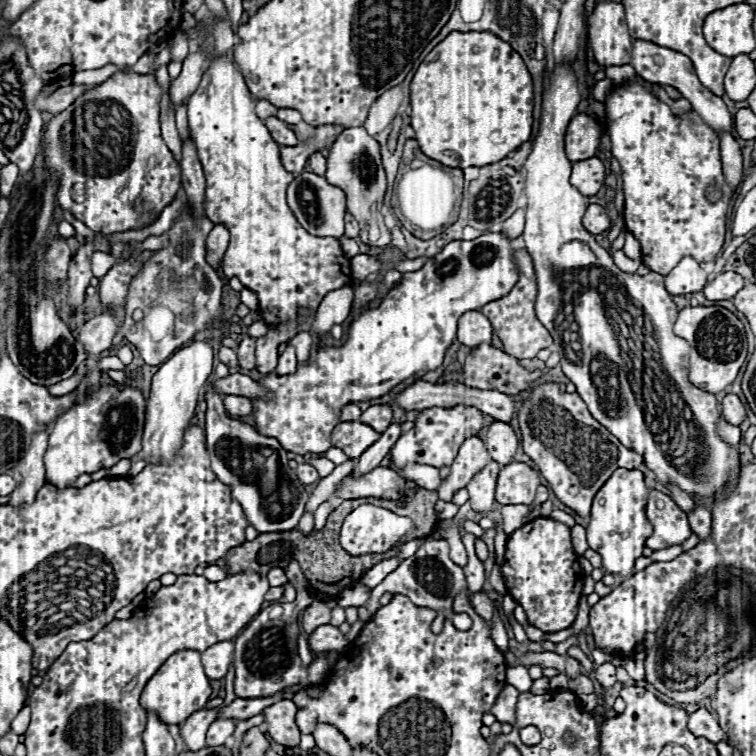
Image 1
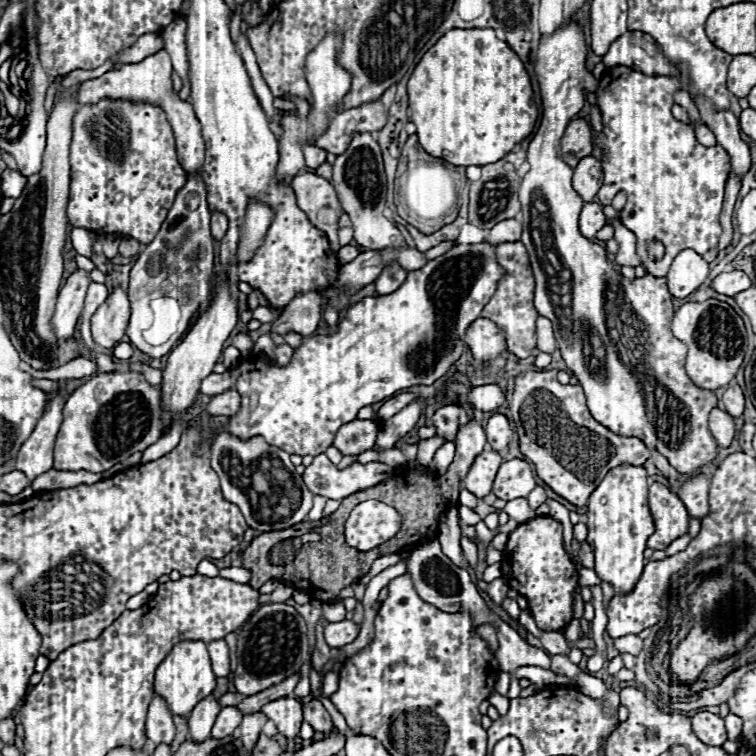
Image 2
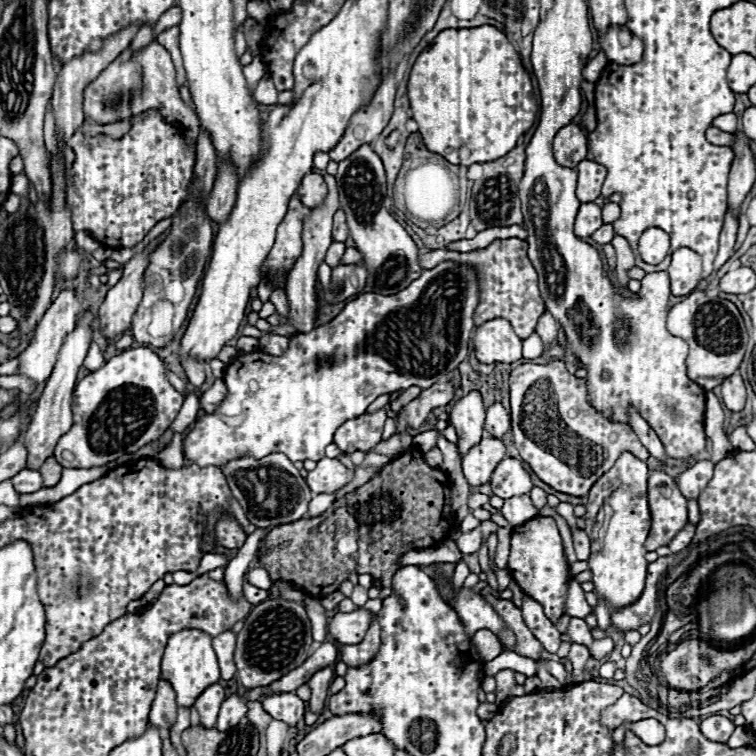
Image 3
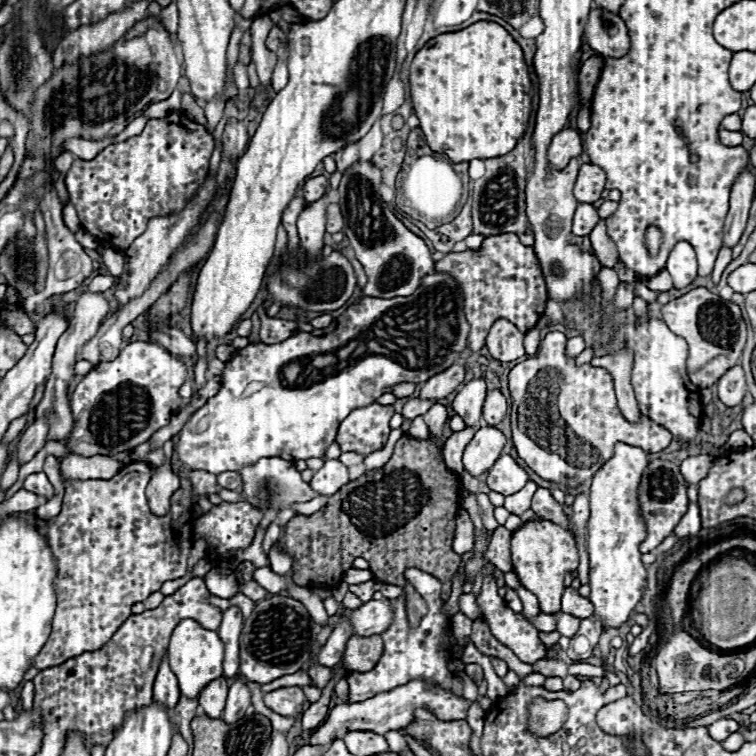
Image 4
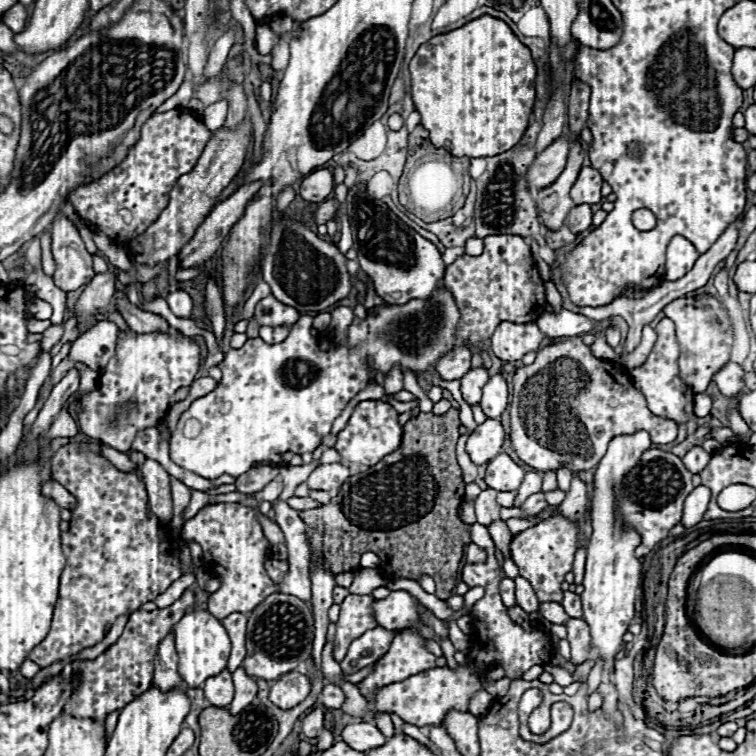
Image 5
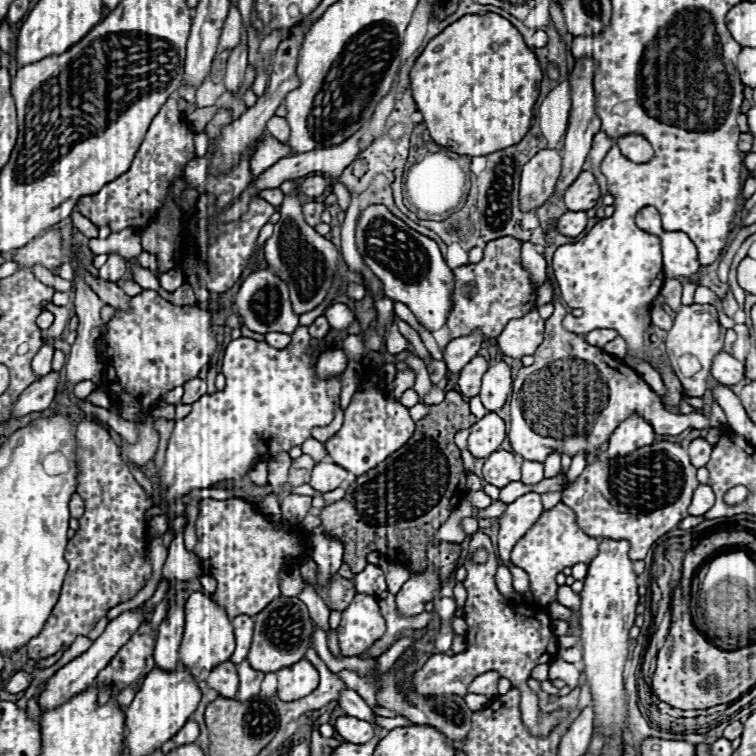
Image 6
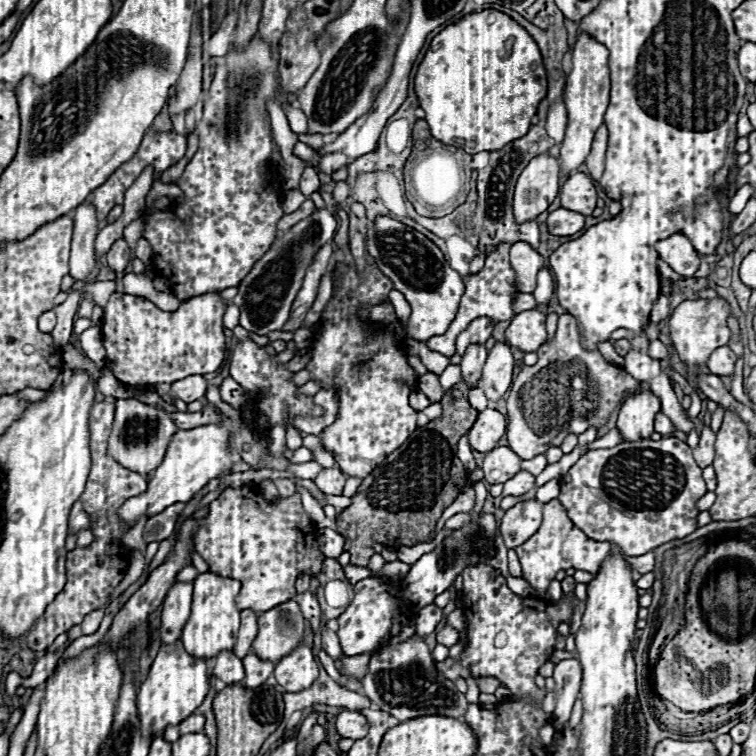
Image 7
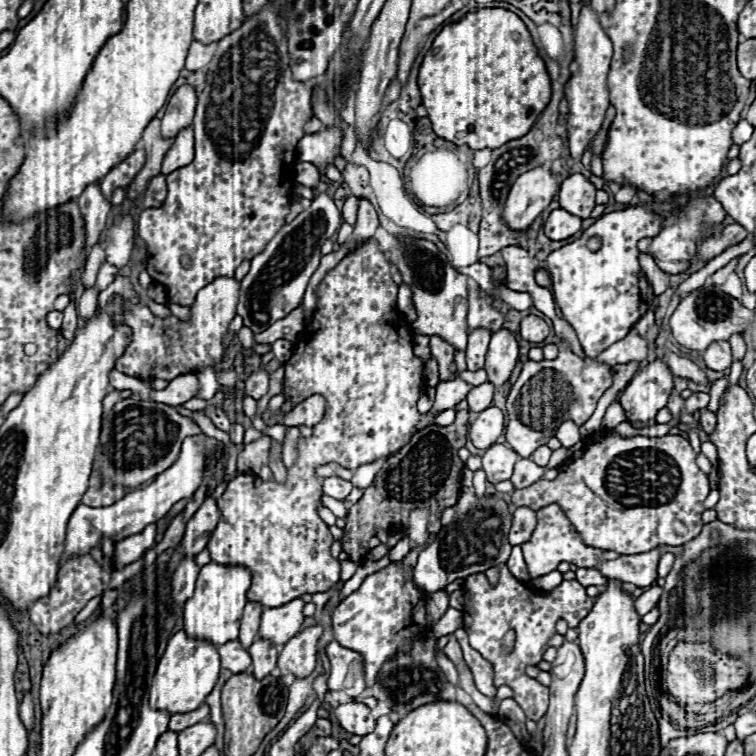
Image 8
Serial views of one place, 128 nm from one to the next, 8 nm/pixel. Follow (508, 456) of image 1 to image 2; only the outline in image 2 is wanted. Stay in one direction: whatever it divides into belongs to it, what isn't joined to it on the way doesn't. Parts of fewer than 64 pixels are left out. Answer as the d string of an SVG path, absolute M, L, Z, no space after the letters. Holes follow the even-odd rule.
M496 412L488 420L484 430L486 430L486 436L488 436L488 446L494 448L494 450L506 448L510 444L510 440L512 440L512 434L514 434L510 424L508 424L508 418L504 414L500 414L500 412Z

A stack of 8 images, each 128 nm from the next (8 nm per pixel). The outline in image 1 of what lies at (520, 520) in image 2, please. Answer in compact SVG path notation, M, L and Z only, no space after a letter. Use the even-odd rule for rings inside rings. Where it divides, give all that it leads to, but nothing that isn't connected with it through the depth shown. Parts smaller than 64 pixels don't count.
M502 506L502 518L504 518L504 532L510 534L520 526L522 516L528 514L528 506Z

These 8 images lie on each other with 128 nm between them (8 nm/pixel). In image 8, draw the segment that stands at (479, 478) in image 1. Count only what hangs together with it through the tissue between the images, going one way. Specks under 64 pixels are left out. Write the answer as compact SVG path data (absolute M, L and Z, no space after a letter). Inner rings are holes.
M486 408L478 414L478 418L468 428L468 438L480 450L490 448L496 438L502 434L504 414L500 408Z

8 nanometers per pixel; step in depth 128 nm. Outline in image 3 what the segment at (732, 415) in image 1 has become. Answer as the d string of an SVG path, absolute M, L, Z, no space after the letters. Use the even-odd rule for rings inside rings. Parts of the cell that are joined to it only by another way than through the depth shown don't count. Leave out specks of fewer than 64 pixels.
M736 372L730 378L726 378L726 382L722 382L722 402L726 404L728 410L732 412L740 412L746 404L746 386L742 382L742 376Z

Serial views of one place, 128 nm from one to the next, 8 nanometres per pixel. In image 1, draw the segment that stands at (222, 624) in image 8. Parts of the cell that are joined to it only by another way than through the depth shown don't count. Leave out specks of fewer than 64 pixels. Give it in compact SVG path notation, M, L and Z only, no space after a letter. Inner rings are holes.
M178 650L148 680L148 684L140 696L140 702L148 712L154 710L162 722L182 724L192 712L206 706L206 702L210 700L210 694L212 694L212 688L210 688L208 676L204 672L200 652L198 650Z

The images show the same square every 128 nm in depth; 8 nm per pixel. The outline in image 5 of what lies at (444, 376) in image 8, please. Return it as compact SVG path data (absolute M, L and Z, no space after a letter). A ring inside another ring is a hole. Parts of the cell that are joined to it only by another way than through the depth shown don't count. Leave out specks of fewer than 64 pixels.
M512 234L486 236L484 252L480 256L464 254L454 264L446 266L444 286L452 292L460 310L456 334L470 346L476 346L474 342L482 344L488 340L498 328L498 322L522 324L538 320L546 304L544 284L536 270L530 246L522 236Z

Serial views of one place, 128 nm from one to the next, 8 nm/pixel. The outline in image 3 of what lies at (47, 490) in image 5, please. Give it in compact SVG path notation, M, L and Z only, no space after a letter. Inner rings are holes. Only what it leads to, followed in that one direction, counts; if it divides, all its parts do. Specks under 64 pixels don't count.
M22 470L12 478L12 484L16 488L16 492L20 494L30 494L42 488L42 476L38 470Z

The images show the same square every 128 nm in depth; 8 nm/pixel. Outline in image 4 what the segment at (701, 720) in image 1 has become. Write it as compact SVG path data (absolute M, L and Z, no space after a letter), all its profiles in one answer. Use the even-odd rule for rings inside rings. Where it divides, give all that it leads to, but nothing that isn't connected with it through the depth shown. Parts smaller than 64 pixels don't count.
M722 718L722 720L714 722L714 724L710 724L710 726L708 726L708 732L710 732L710 736L712 736L714 740L722 742L724 738L728 738L728 736L730 736L732 732L736 732L738 728L740 728L738 722L734 722L734 720L730 720L730 718Z

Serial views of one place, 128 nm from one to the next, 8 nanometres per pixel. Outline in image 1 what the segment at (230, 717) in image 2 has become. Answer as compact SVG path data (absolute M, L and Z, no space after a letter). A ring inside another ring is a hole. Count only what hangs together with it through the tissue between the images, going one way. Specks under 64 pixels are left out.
M218 718L210 724L208 734L206 734L206 744L208 746L222 746L228 736L232 736L236 730L236 720L234 718Z

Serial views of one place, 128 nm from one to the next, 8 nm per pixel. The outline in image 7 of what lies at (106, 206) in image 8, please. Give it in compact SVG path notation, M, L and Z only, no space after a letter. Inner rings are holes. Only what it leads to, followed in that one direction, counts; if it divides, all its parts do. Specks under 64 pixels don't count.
M84 200L74 208L74 236L70 254L70 274L76 280L84 280L94 268L94 240L98 236L98 218L92 200Z

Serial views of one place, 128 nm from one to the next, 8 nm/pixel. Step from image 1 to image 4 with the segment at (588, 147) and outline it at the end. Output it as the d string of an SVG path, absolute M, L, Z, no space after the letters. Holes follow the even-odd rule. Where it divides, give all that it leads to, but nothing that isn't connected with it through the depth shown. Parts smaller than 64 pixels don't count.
M566 128L562 132L558 132L550 146L548 146L548 154L546 154L546 160L548 160L548 166L552 170L562 170L568 166L570 158L574 156L580 156L582 154L582 138L576 130L572 128Z

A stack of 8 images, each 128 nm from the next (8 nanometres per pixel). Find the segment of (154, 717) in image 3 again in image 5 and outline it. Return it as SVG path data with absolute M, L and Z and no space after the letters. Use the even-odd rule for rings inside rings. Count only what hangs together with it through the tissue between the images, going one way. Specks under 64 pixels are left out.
M170 632L156 650L156 670L154 670L154 686L160 690L172 690L182 686L182 678L178 674L178 654L174 646L174 632Z

